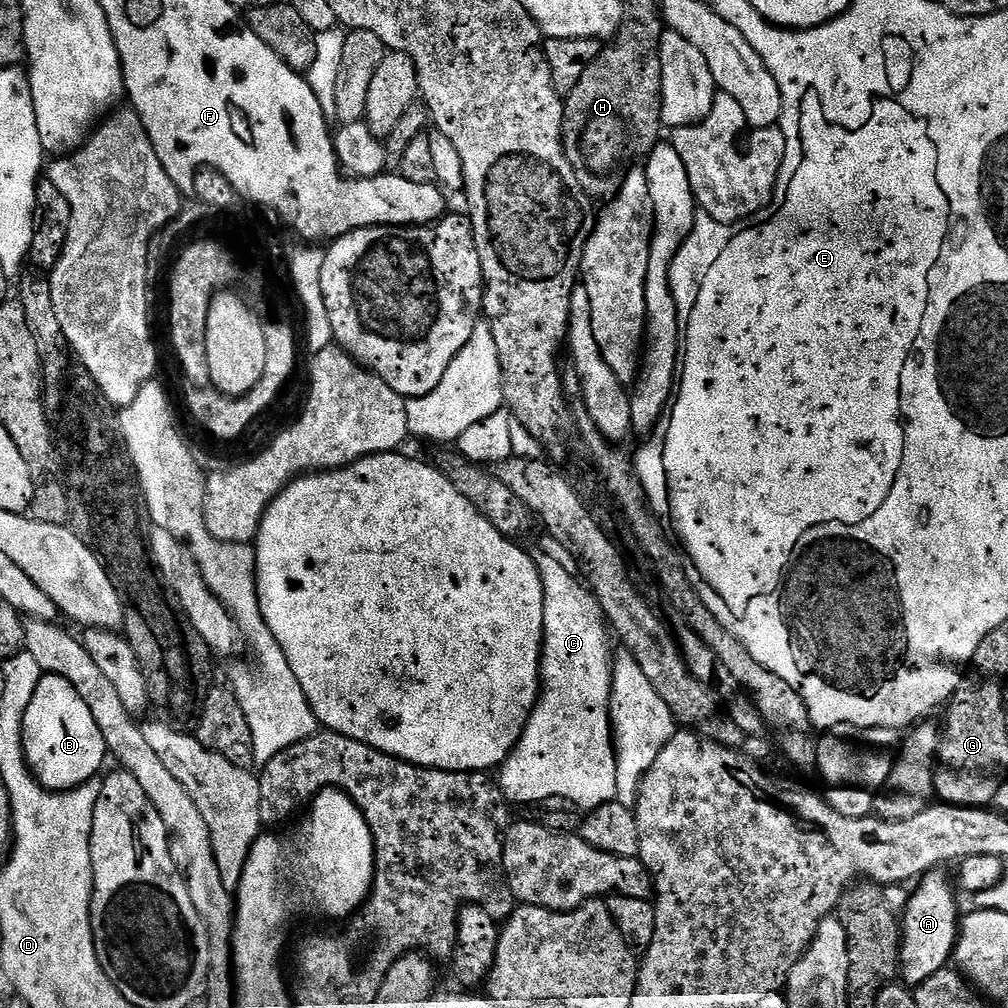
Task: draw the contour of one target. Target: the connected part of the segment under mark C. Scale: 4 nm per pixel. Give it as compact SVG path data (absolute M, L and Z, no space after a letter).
M539 550L531 553L544 595L544 649L540 651L540 697L530 714L516 749L498 769L498 783L505 801L539 806L544 798L555 795L570 798L582 810L613 803L618 790L618 766L612 731L612 661L613 641L596 595L578 579L577 573L565 570L557 560Z

